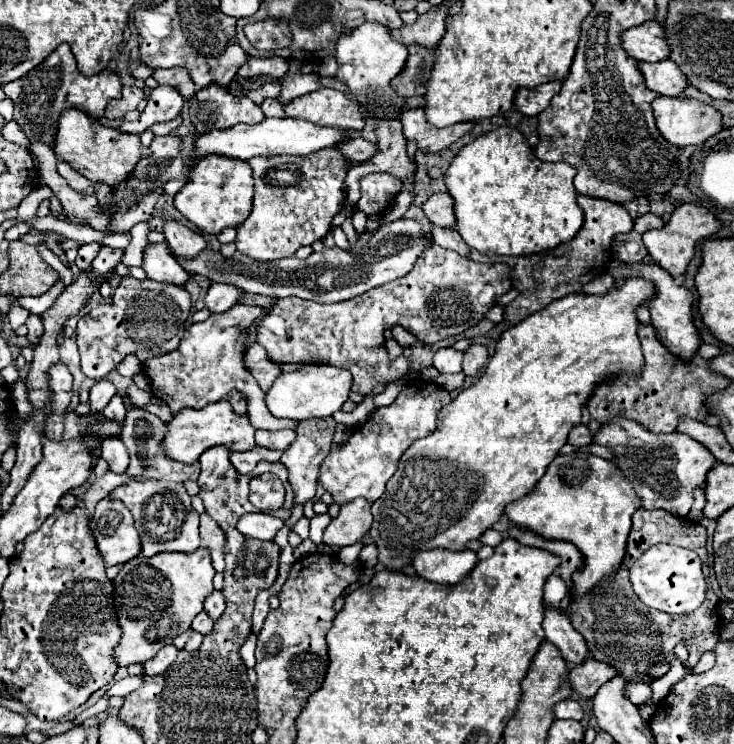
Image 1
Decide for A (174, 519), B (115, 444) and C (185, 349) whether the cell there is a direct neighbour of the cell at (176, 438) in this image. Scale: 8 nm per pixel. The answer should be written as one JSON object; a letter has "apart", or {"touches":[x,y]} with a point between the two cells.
{"A":"apart","B":"apart","C":{"touches":[197,408]}}

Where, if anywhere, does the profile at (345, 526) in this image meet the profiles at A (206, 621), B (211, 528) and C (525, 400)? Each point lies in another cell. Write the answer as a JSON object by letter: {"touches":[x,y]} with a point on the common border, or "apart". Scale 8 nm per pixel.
{"A":"apart","B":"apart","C":{"touches":[372,521]}}

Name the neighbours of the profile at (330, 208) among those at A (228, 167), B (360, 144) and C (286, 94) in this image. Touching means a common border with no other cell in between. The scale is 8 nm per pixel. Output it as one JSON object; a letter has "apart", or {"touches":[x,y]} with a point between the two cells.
{"A":{"touches":[253,193]},"B":{"touches":[341,154]},"C":"apart"}

